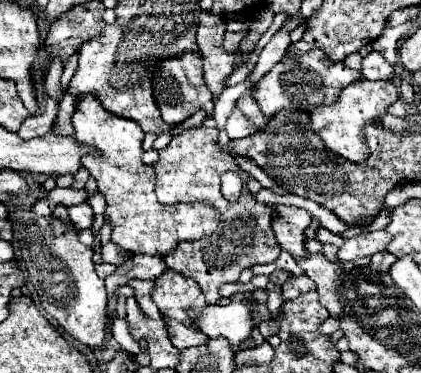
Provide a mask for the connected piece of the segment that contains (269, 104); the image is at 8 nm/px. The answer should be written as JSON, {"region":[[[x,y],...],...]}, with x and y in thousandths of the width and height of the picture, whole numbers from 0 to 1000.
{"region":[[[741,134],[722,150],[679,150],[670,155],[613,225],[603,263],[613,263],[613,290],[632,316],[646,316],[651,300],[670,290],[751,290],[765,279],[789,279],[808,263],[808,247],[836,220],[860,214],[855,193],[817,177],[812,166],[784,166],[760,134]]]}

